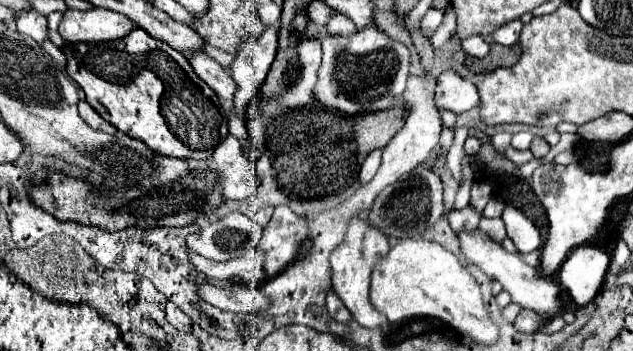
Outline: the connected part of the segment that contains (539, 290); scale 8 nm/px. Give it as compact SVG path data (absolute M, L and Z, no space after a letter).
M479 228L471 230L471 232L461 232L461 234L457 234L457 238L459 238L461 254L465 256L465 260L469 264L477 266L481 272L491 276L493 280L497 280L503 286L503 290L507 290L511 294L513 302L521 304L523 308L531 308L541 316L551 316L551 314L557 314L563 310L563 302L559 300L561 286L555 278L543 278L537 268L531 268L525 262L521 262L517 258L517 254L509 254L499 242L493 242L493 238L489 238Z

